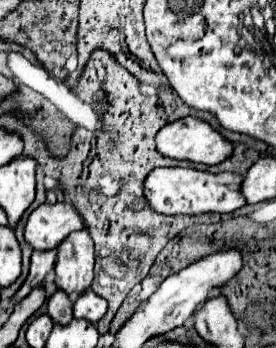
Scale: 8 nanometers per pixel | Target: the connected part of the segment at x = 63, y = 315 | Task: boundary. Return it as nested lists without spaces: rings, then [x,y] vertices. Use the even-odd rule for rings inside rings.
[[[55,292],[49,302],[47,302],[47,314],[51,316],[51,320],[55,324],[69,324],[73,320],[73,304],[67,296],[63,296],[63,292]]]

